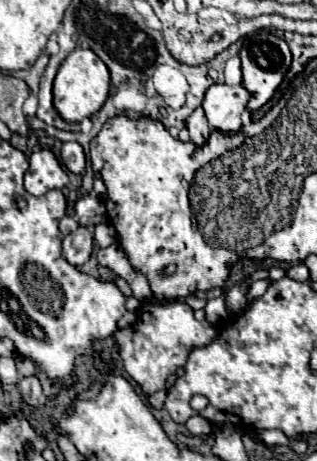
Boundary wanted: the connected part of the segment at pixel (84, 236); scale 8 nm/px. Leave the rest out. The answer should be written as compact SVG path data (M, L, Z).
M78 227L76 231L68 233L62 243L64 259L74 267L86 263L92 253L92 241L94 241L94 233L88 227Z

